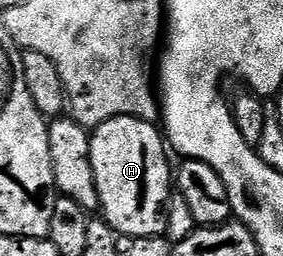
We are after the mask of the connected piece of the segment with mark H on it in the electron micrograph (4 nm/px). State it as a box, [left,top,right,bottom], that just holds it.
[91,117,173,237]

